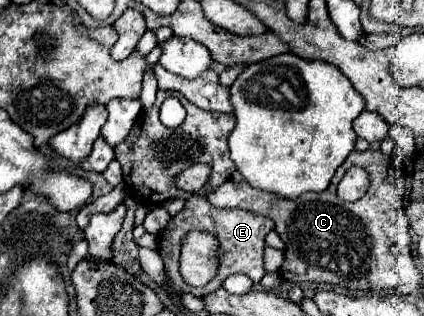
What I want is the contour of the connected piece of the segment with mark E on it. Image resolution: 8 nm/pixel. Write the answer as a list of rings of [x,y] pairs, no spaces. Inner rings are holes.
[[[188,198],[184,208],[170,218],[170,224],[166,230],[162,230],[160,234],[160,256],[164,260],[164,266],[166,266],[166,272],[168,272],[168,278],[170,278],[170,284],[174,290],[178,292],[190,292],[194,296],[204,296],[204,294],[210,294],[214,290],[218,290],[222,286],[222,282],[230,276],[230,274],[246,274],[254,280],[254,284],[258,284],[264,276],[264,262],[262,262],[262,254],[264,254],[264,238],[266,234],[274,230],[274,222],[262,214],[254,214],[254,212],[246,212],[246,210],[220,210],[220,208],[214,208],[206,198]],[[190,230],[206,230],[206,232],[212,232],[218,236],[220,240],[220,268],[218,268],[218,274],[216,274],[216,280],[212,280],[210,284],[206,284],[204,288],[194,288],[194,286],[188,286],[184,282],[184,278],[180,276],[178,272],[178,256],[180,256],[180,240],[186,236],[186,232]]]

